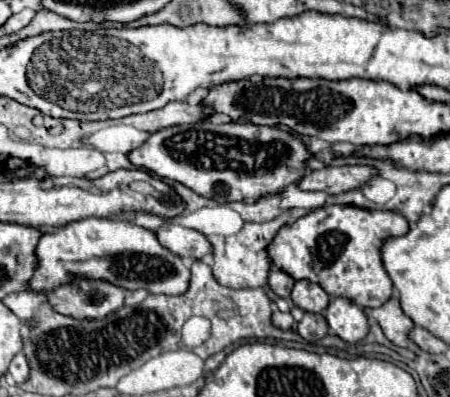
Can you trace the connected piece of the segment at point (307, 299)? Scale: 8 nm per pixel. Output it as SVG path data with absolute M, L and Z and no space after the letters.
M297 280L291 298L295 306L303 308L305 312L323 312L329 304L329 294L319 284L313 284L309 280Z

